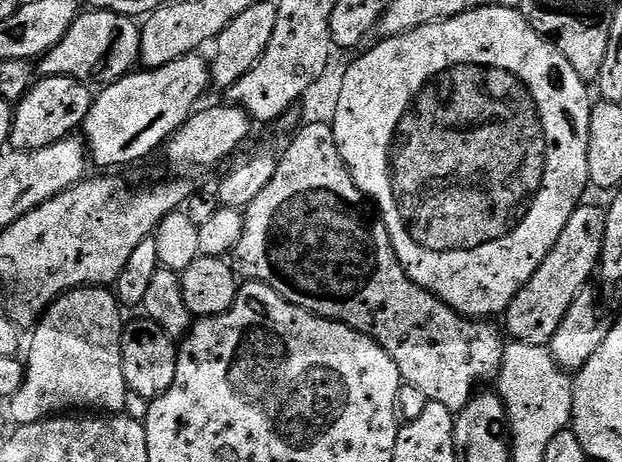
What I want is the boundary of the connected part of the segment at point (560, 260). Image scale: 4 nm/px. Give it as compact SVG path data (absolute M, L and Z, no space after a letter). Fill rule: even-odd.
M579 206L557 244L547 258L535 270L535 274L515 294L515 298L503 313L503 328L518 344L548 345L557 335L561 323L571 310L577 296L586 291L585 283L598 271L605 234L605 212L597 208Z

